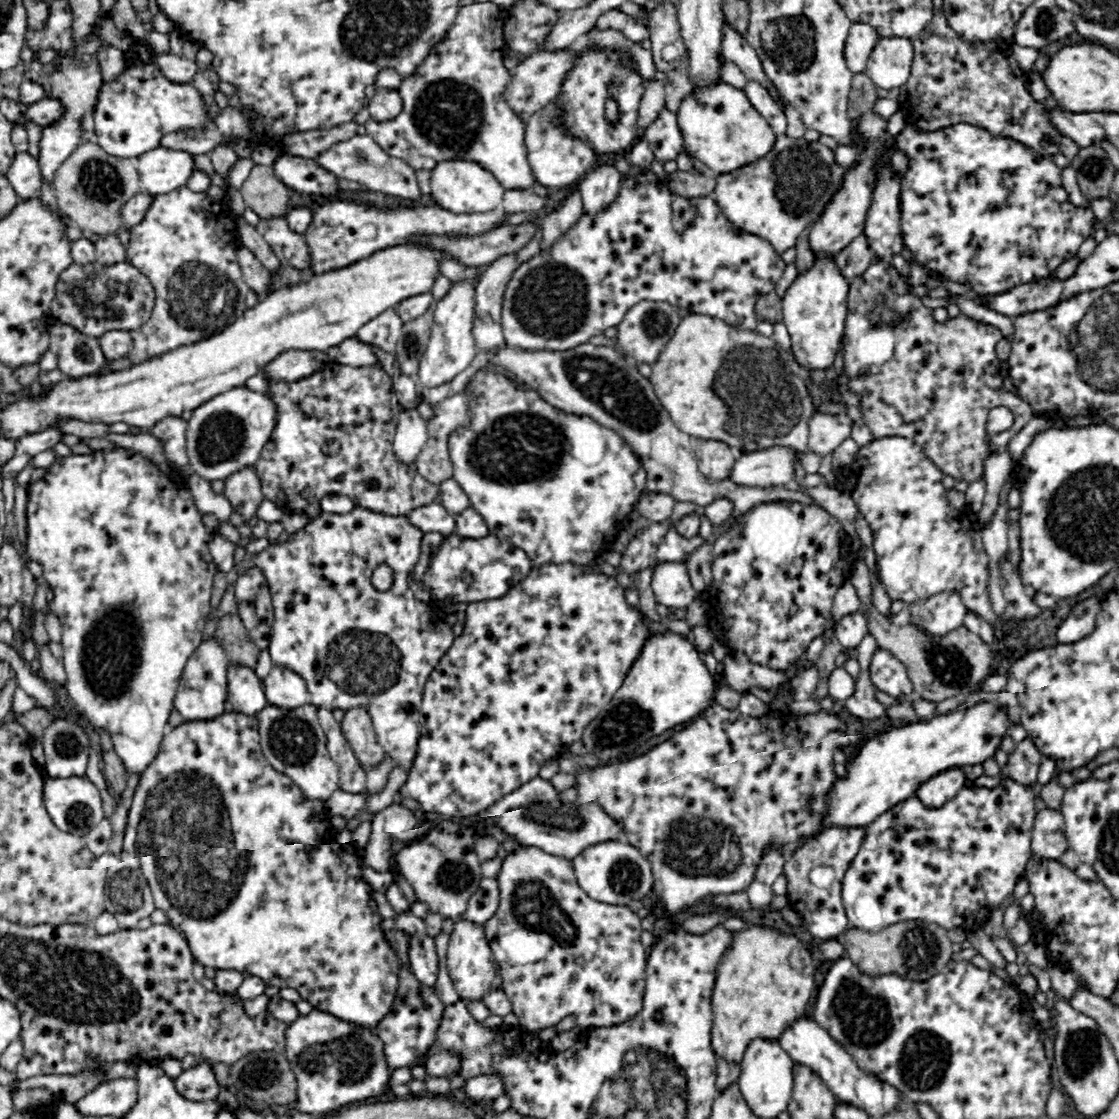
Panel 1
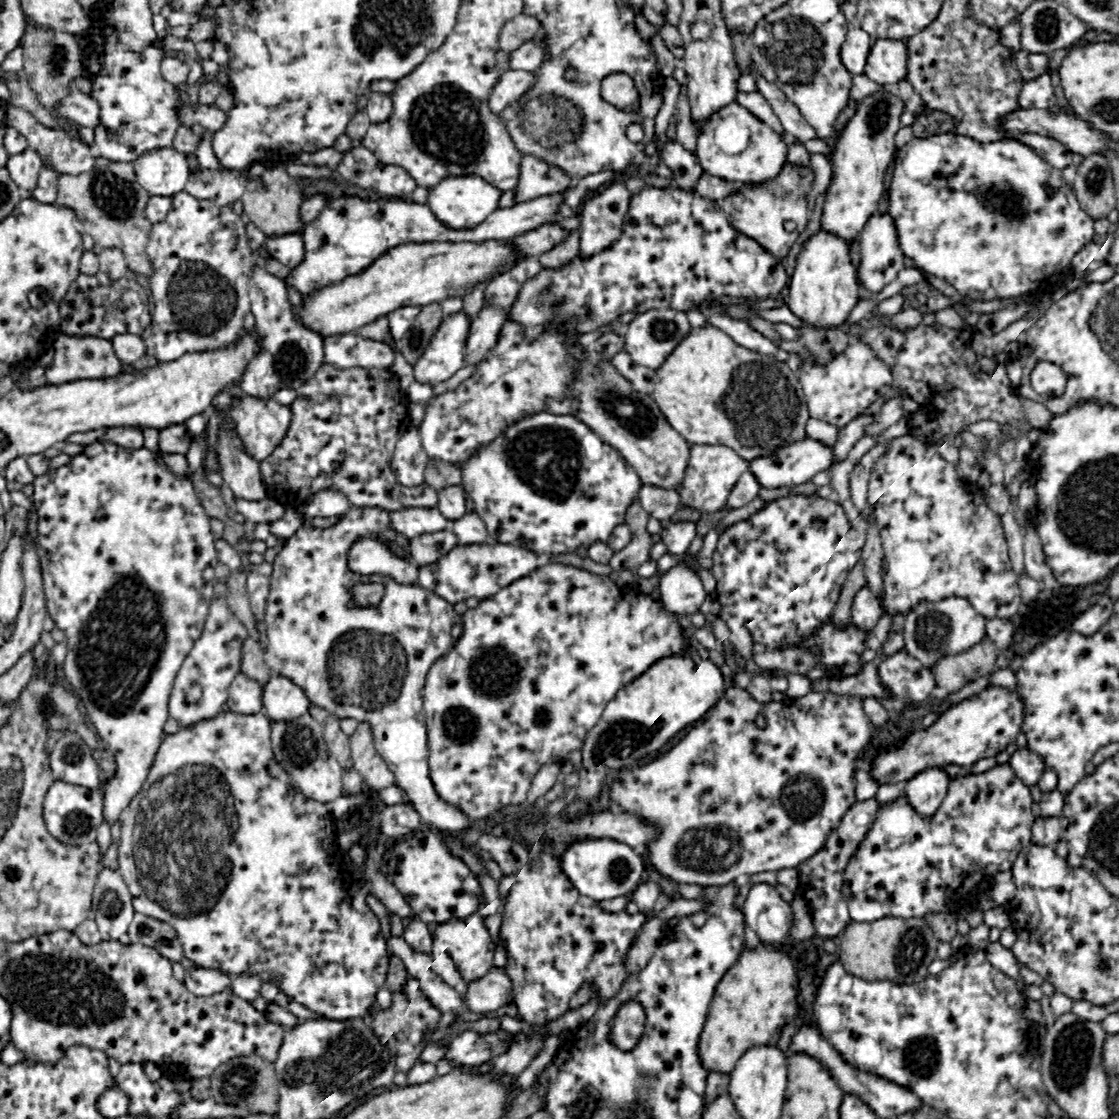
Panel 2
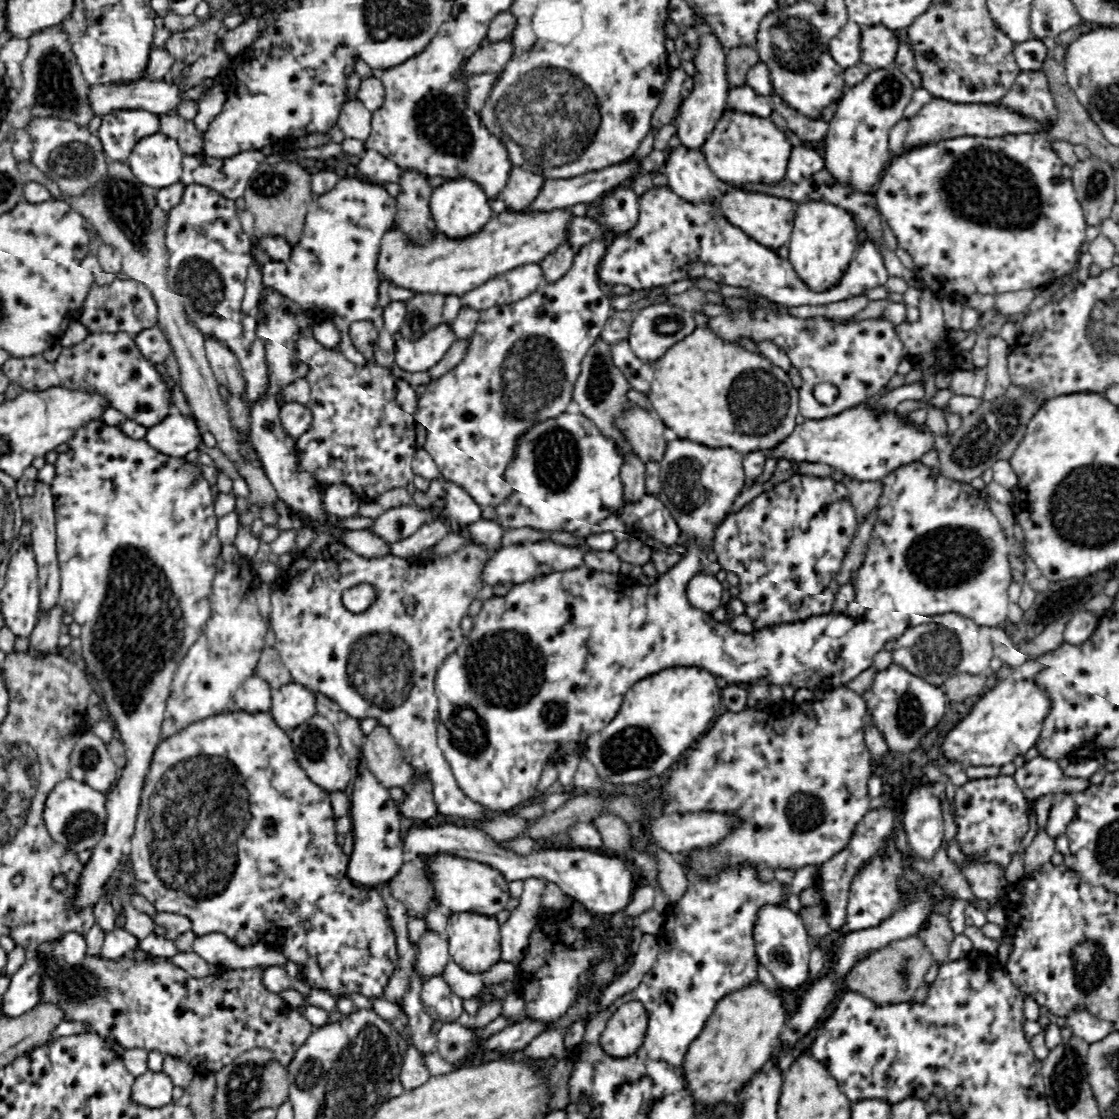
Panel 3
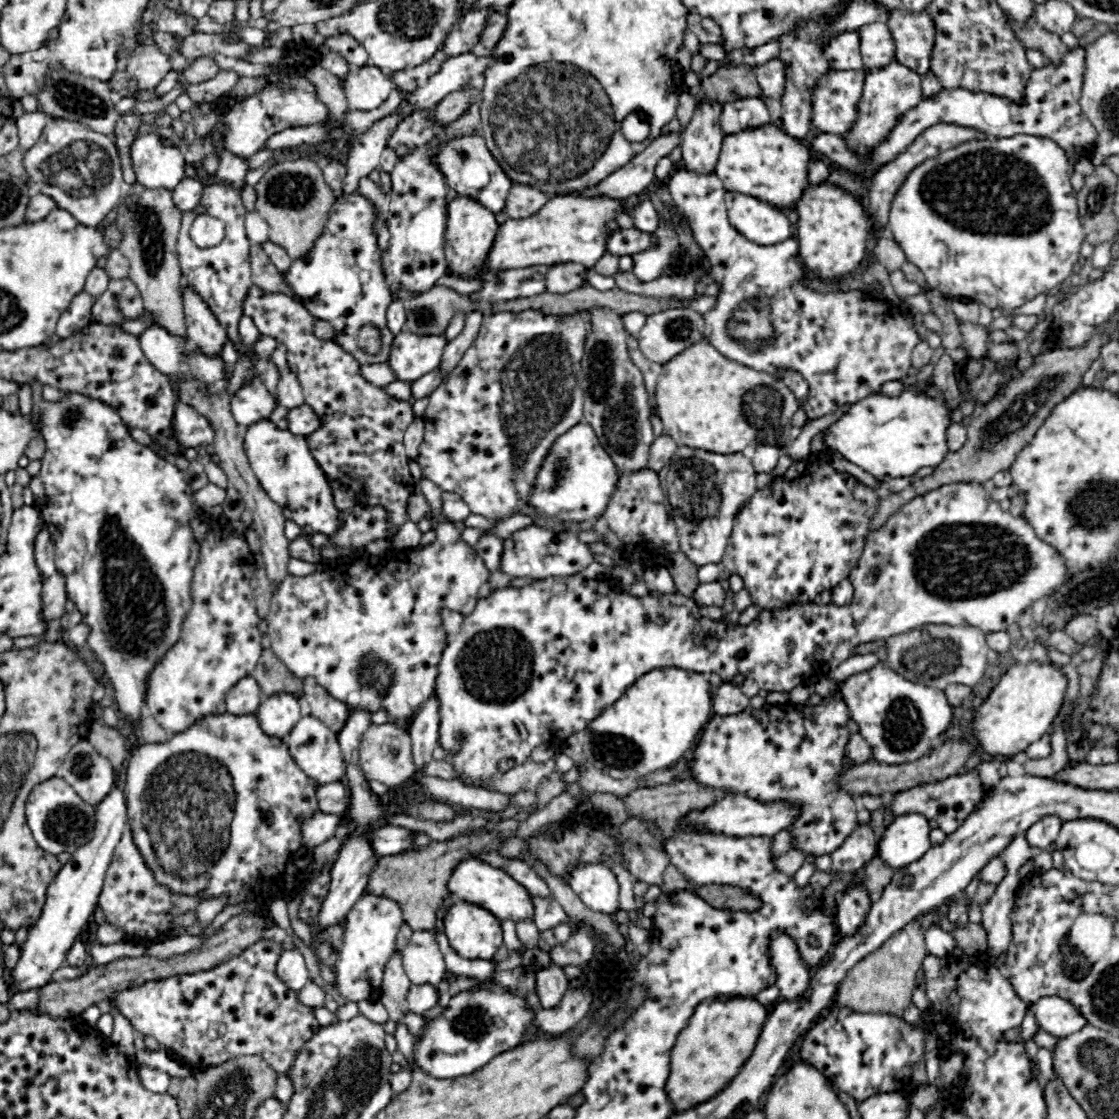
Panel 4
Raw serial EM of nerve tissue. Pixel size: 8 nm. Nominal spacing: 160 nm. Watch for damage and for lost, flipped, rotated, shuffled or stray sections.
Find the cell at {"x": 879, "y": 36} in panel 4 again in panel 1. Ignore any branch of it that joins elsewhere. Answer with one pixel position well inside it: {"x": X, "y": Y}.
{"x": 891, "y": 63}

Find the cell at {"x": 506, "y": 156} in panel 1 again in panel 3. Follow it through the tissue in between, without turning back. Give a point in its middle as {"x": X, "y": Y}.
{"x": 425, "y": 125}

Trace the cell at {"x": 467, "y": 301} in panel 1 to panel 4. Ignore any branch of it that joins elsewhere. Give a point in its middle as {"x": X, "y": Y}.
{"x": 412, "y": 356}

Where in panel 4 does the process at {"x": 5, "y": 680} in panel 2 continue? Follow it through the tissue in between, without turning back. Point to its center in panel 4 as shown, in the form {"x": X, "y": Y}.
{"x": 54, "y": 594}

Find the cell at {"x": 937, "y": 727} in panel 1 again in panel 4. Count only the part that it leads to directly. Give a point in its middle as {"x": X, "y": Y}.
{"x": 1028, "y": 697}

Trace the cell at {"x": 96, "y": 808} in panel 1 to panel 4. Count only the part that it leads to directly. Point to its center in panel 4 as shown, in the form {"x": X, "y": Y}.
{"x": 61, "y": 822}

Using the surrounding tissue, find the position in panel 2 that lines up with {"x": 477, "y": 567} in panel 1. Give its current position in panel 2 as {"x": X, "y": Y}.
{"x": 481, "y": 571}

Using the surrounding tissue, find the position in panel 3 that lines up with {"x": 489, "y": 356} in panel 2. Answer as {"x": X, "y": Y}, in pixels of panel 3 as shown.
{"x": 487, "y": 347}

